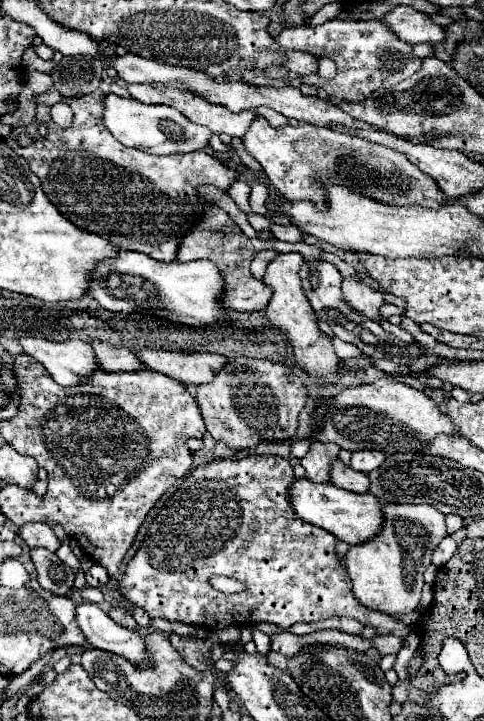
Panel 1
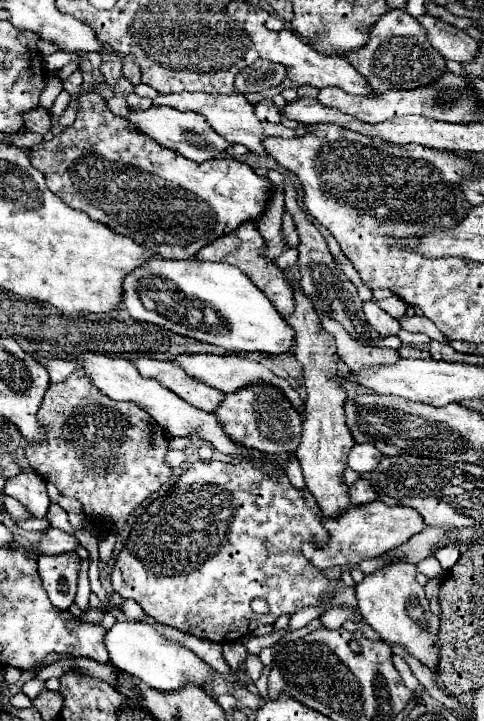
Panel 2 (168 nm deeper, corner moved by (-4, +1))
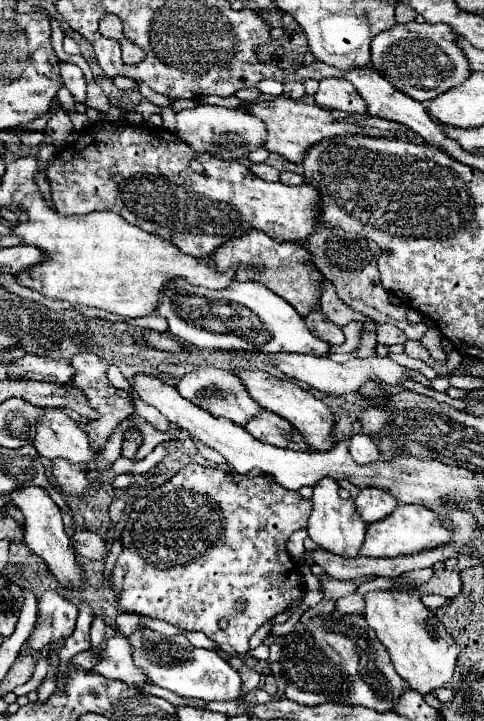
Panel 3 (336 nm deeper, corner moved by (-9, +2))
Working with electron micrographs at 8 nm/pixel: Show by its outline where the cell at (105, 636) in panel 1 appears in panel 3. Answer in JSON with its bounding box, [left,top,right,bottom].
[129,629,245,701]

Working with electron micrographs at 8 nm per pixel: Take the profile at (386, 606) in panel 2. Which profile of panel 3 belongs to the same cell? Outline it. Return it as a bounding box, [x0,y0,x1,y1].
[365,591,459,695]

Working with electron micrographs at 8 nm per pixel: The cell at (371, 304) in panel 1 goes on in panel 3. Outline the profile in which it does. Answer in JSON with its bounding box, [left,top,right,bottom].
[377,325,407,347]

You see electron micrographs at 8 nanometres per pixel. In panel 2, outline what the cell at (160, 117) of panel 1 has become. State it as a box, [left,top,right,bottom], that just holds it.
[126,106,230,162]

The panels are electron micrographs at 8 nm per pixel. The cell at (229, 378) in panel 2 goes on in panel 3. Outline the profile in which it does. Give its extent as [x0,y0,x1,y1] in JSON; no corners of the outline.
[239,371,335,451]

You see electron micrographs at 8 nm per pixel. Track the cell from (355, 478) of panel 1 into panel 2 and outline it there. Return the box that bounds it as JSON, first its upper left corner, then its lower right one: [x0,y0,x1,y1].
[350,478,376,504]

